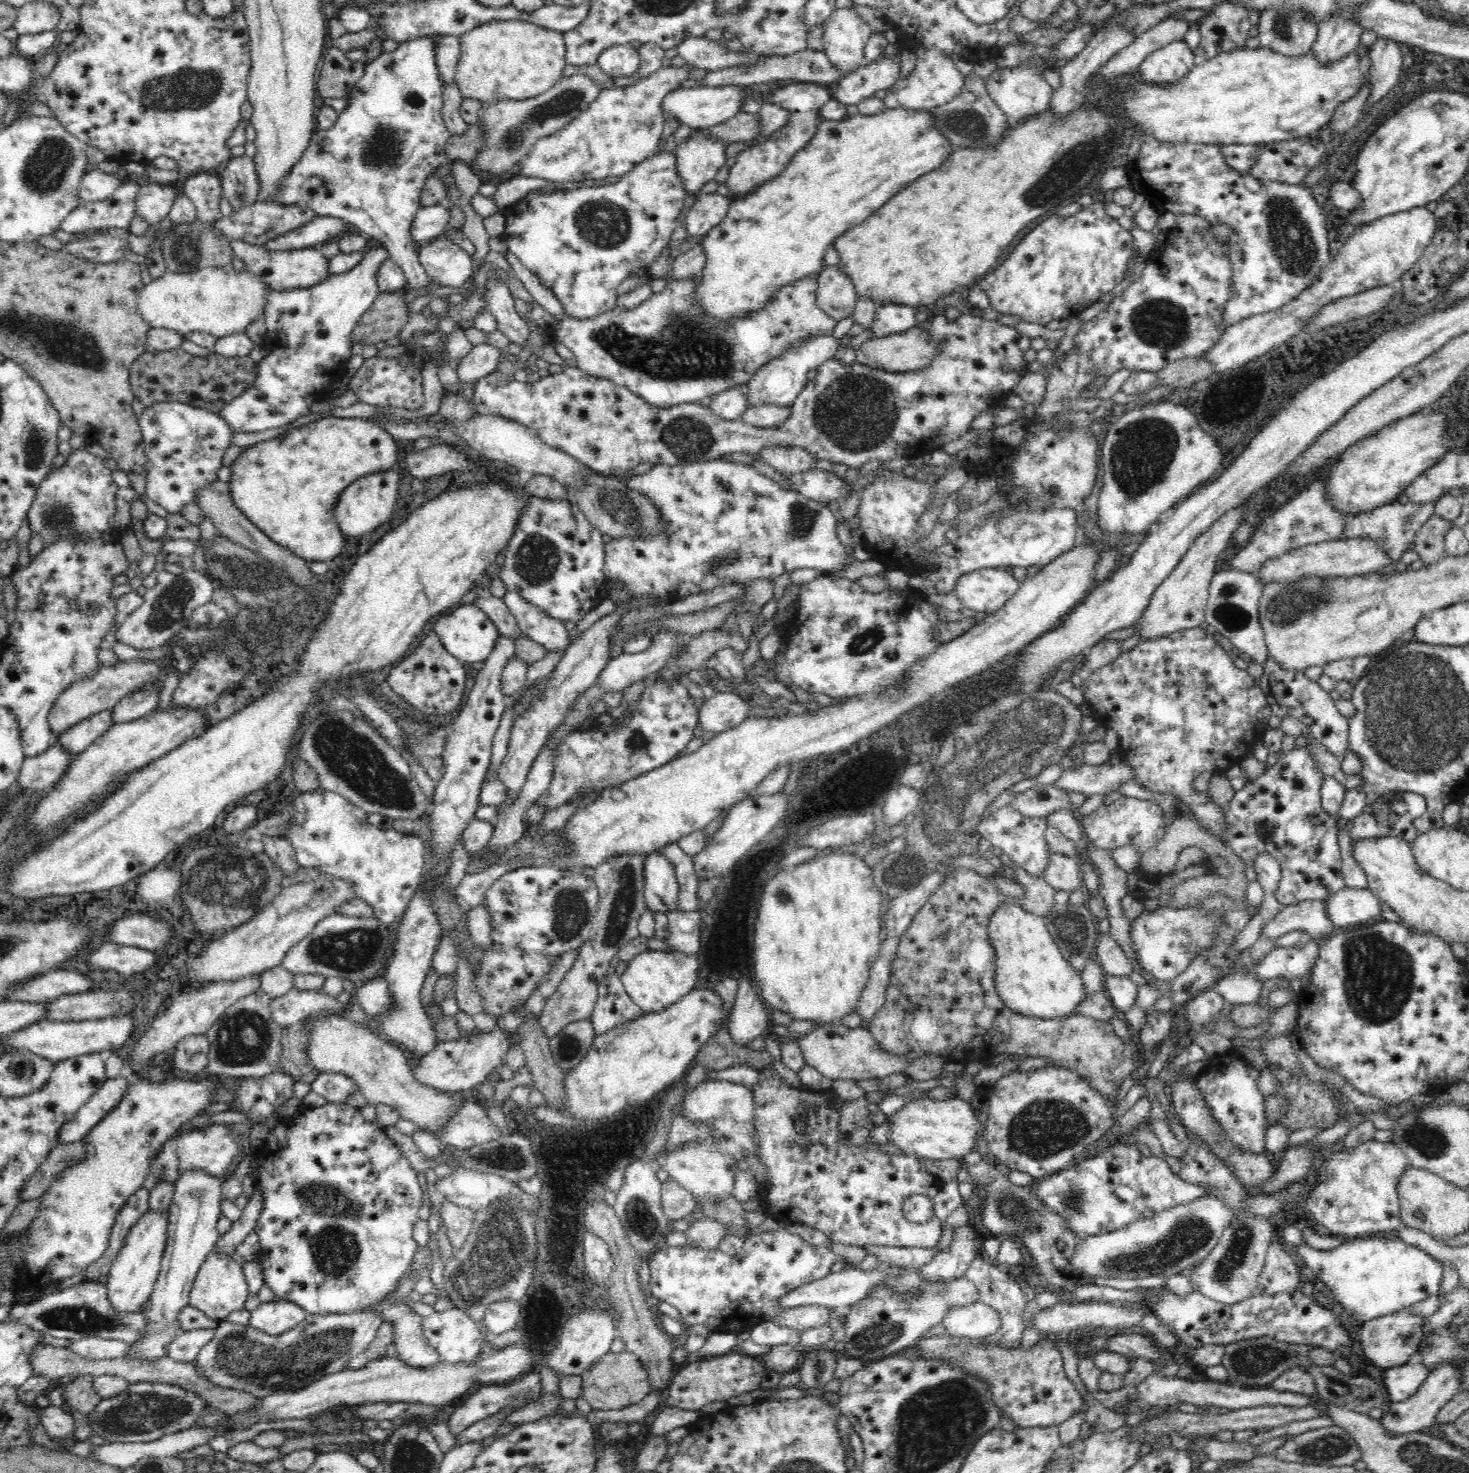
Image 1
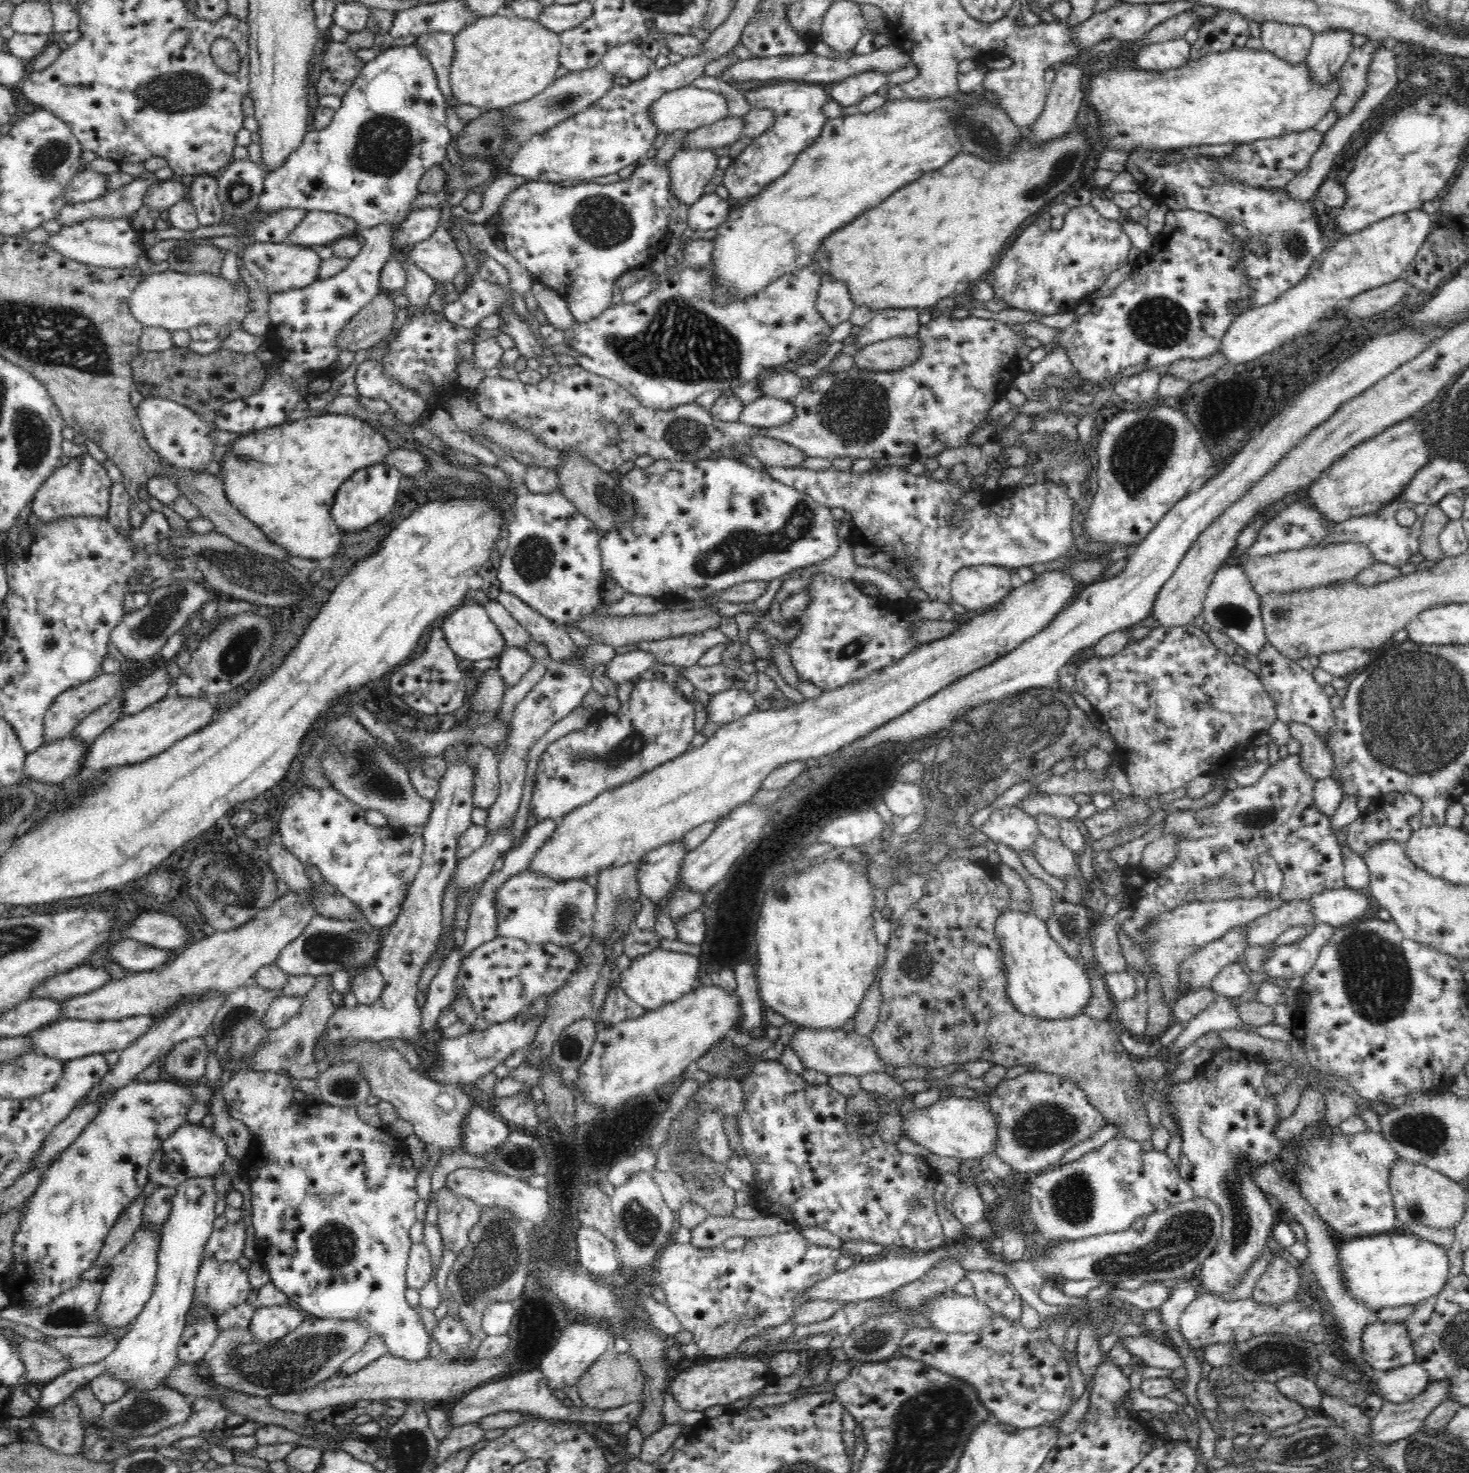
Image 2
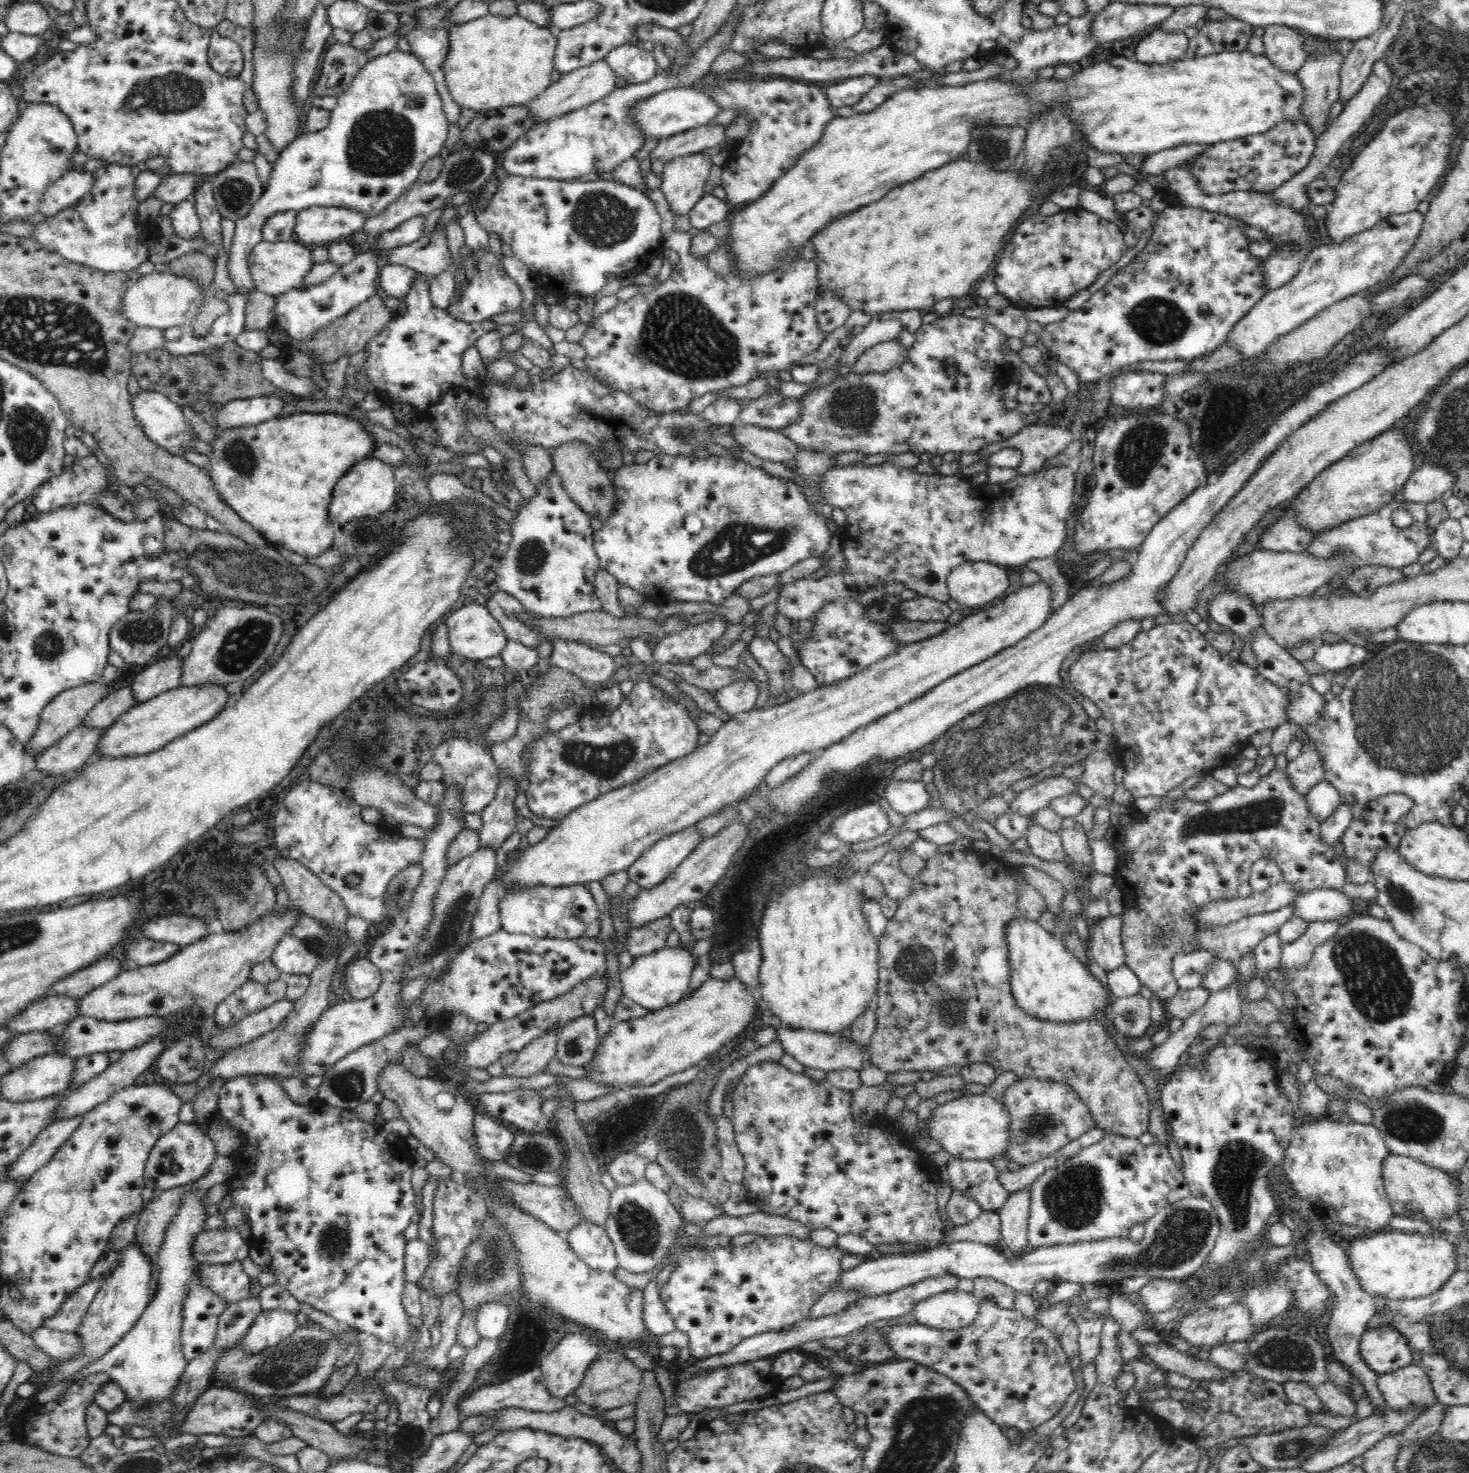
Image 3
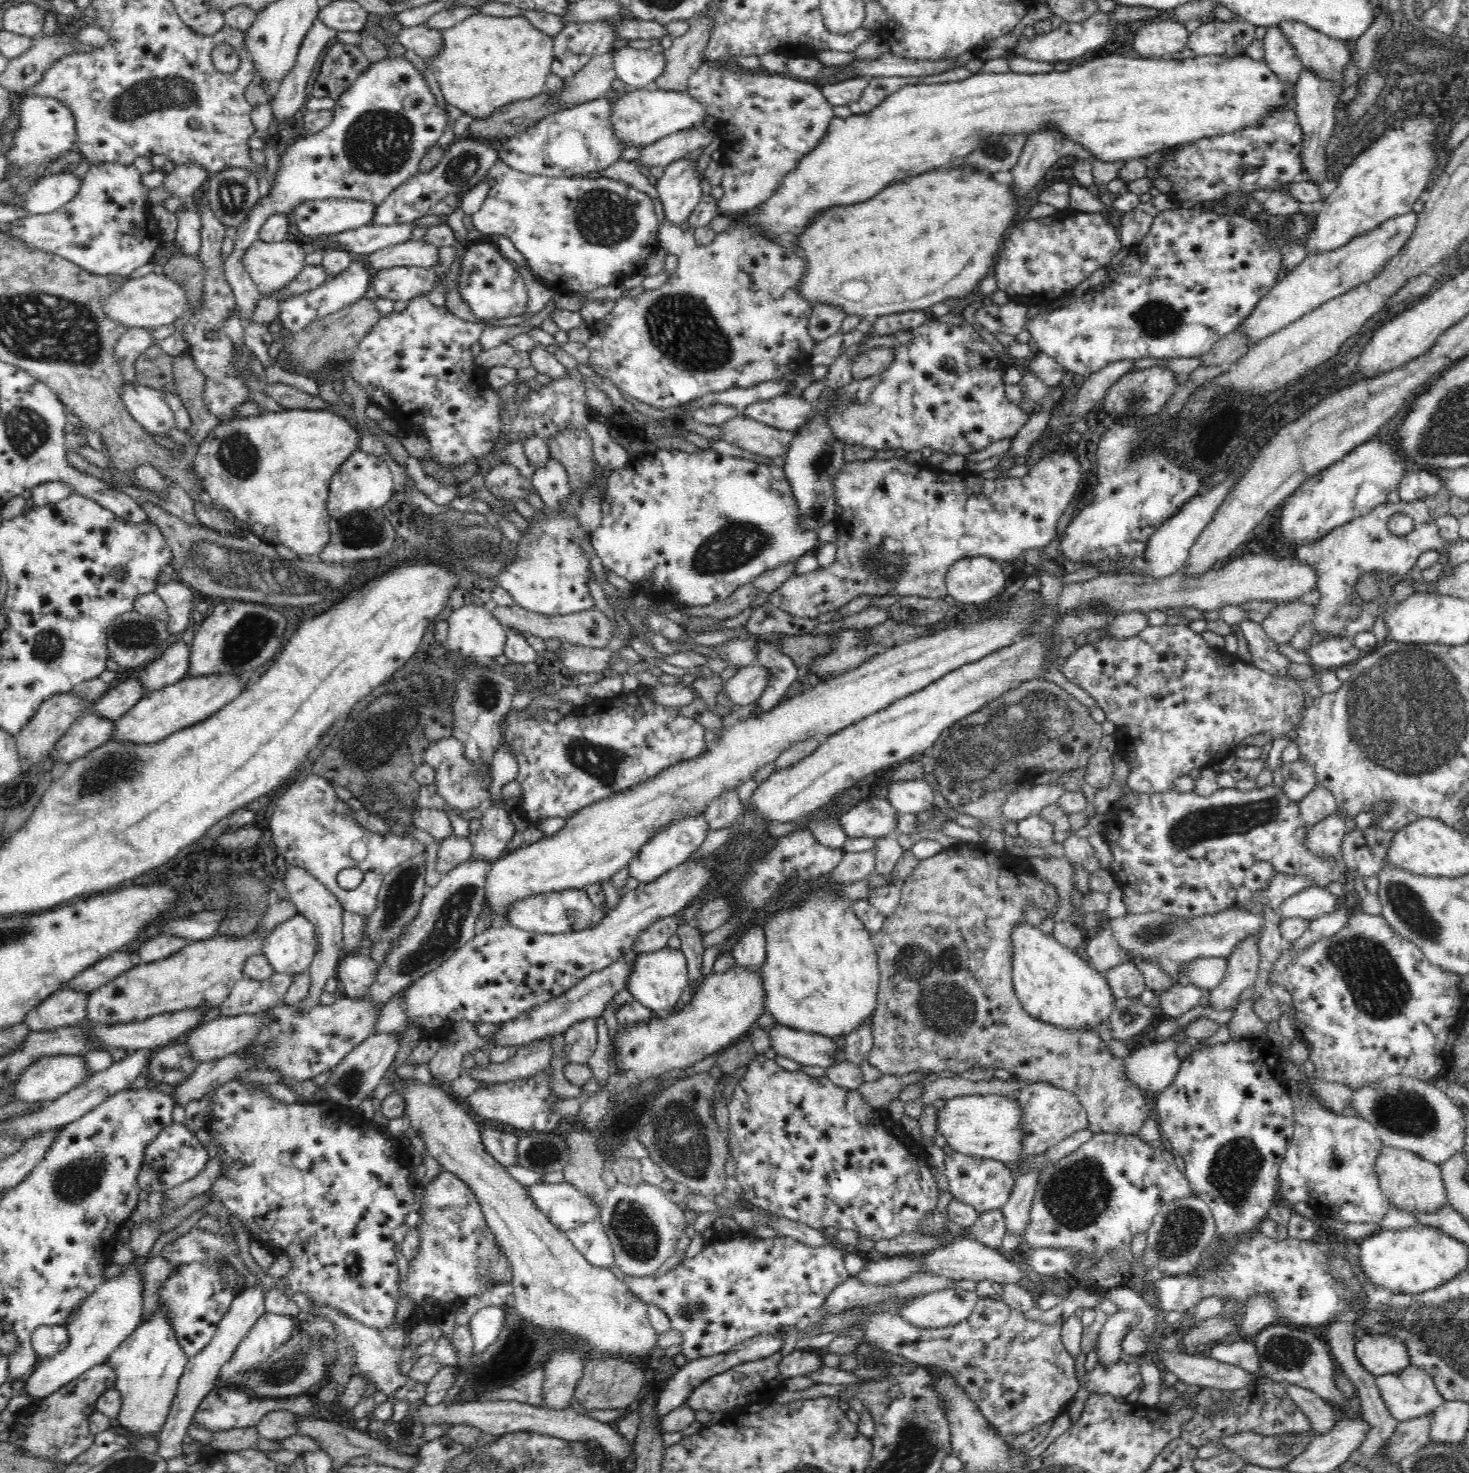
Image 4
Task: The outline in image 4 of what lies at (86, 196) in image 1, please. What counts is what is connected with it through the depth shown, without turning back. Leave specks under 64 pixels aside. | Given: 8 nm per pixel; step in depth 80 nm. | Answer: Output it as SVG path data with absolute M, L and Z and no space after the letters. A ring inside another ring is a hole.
M70 169L61 174L45 176L42 181L28 188L21 209L29 214L54 212L62 208L62 205L68 204L74 194L78 194L82 182L83 178L77 178Z

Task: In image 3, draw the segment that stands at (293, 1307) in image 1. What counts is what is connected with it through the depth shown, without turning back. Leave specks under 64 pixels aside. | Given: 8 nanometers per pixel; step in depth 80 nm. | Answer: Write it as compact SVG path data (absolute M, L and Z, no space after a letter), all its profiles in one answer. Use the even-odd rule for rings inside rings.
M262 1310L254 1319L248 1334L242 1338L244 1351L257 1353L266 1347L275 1347L297 1328L297 1313L286 1310Z

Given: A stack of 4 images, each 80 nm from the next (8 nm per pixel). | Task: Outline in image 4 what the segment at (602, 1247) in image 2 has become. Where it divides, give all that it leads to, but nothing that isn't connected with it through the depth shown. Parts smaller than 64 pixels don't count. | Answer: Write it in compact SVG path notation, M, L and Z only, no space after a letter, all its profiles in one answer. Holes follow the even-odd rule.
M599 1218L566 1231L565 1234L590 1264L608 1269L614 1266L614 1249Z

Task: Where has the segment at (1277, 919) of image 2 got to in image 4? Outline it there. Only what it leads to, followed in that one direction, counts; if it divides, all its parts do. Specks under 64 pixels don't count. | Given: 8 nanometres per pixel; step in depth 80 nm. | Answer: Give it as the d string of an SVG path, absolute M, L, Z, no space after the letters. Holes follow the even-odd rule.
M1225 909L1204 916L1194 916L1190 920L1161 912L1127 913L1122 917L1110 919L1110 925L1120 949L1124 951L1125 960L1148 957L1156 961L1162 967L1162 971L1176 982L1181 964L1190 963L1198 957L1228 958L1240 942L1258 934L1260 928L1266 926L1266 920L1264 913L1252 914L1246 910Z

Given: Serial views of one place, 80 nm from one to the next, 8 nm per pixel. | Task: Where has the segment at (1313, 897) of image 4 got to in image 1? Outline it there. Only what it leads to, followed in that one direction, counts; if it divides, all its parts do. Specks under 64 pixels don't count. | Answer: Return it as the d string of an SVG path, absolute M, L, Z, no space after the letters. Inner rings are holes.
M1345 887L1332 896L1326 896L1324 901L1326 901L1328 917L1337 931L1342 926L1354 926L1360 922L1369 924L1381 919L1382 902L1368 888Z

